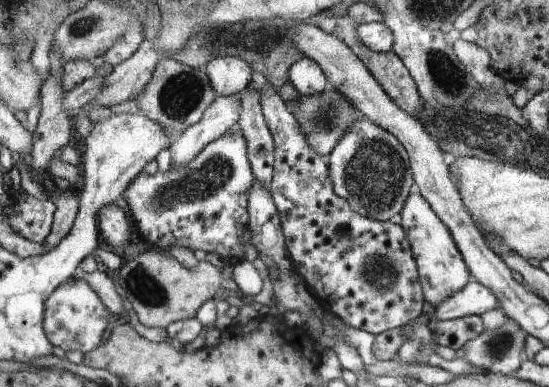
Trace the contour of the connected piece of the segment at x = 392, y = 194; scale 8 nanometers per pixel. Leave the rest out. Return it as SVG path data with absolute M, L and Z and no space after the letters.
M360 118L358 127L341 138L340 144L327 157L336 194L348 200L349 206L357 213L379 221L388 221L403 212L415 178L410 154L395 134Z

